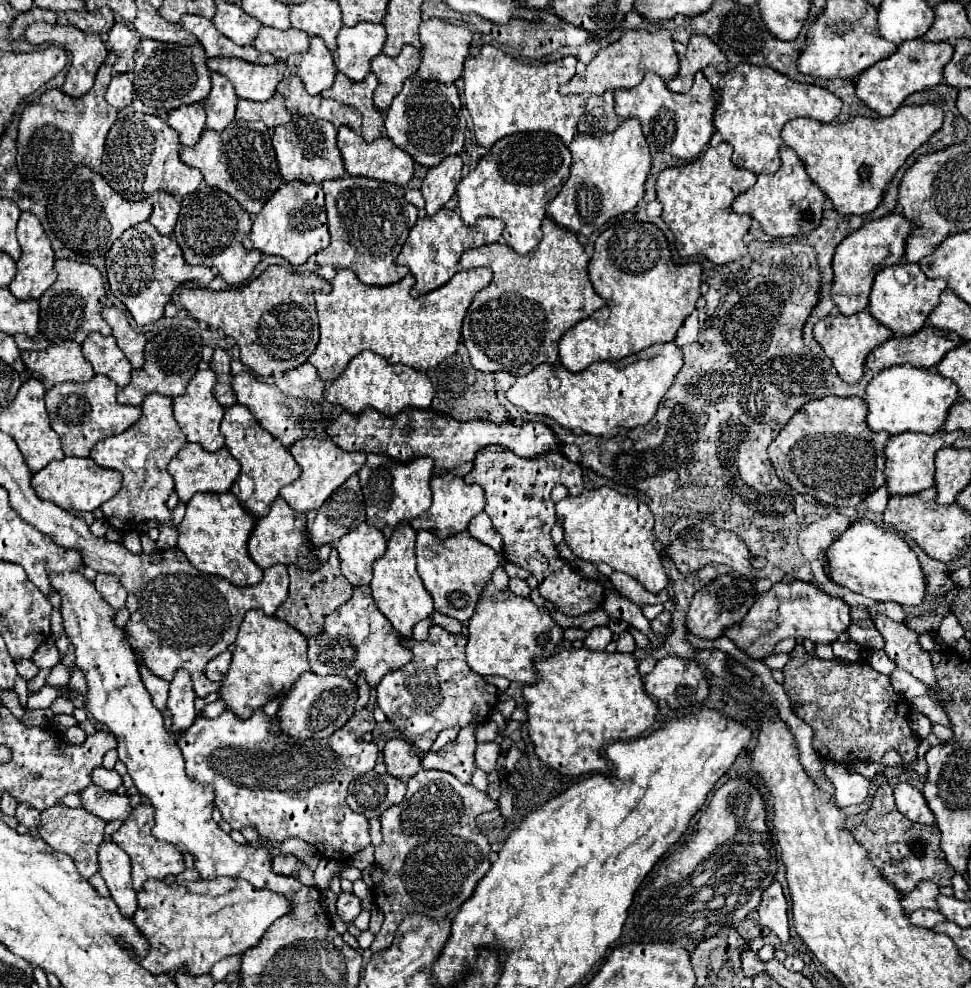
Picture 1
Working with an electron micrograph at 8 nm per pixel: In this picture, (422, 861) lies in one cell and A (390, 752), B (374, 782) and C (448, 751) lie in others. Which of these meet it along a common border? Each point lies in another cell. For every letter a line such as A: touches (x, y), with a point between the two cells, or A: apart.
A: touches (415, 773)
B: touches (397, 803)
C: touches (447, 772)

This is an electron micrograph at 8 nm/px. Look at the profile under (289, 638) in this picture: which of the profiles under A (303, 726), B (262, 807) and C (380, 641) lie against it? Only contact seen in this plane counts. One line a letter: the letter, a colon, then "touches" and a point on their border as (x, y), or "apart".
A: touches (295, 681)
B: touches (240, 716)
C: touches (306, 654)

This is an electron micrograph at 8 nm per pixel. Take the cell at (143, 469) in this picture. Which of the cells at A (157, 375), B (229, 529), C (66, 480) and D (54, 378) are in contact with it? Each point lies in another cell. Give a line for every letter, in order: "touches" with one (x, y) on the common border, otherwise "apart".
A: touches (155, 392)
B: touches (177, 536)
C: touches (112, 469)
D: apart

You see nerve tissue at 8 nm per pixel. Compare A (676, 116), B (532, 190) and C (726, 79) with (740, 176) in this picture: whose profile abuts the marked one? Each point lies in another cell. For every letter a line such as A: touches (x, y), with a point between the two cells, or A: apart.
A: touches (697, 155)
B: apart
C: touches (734, 164)

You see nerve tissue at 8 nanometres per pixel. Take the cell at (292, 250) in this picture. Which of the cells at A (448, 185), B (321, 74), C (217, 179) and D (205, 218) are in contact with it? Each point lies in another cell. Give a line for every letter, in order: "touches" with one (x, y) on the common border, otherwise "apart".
A: apart
B: apart
C: touches (269, 199)
D: touches (245, 238)

